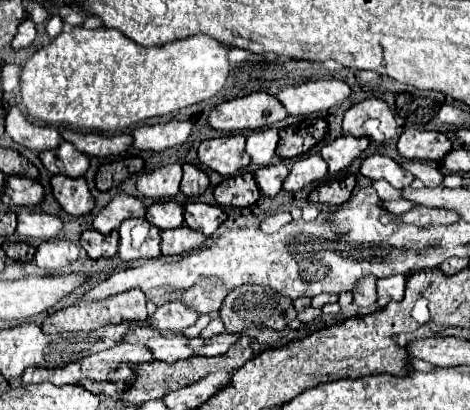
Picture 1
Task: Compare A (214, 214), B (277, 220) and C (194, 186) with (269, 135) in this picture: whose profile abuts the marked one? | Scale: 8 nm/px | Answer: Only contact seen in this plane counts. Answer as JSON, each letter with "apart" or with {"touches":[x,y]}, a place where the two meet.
{"A":"apart","B":"apart","C":"apart"}

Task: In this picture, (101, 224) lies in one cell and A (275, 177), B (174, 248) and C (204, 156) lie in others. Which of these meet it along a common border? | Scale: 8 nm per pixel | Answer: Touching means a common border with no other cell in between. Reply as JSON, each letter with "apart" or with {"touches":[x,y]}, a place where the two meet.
{"A":"apart","B":"apart","C":"apart"}

